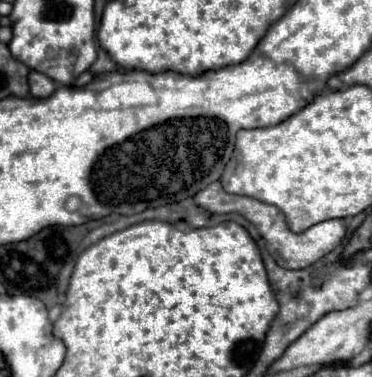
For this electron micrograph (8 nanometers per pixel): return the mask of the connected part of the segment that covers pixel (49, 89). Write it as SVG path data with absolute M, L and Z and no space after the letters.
M31 71L29 73L29 89L31 89L33 97L47 97L55 91L55 83L47 75L43 75L39 71Z

